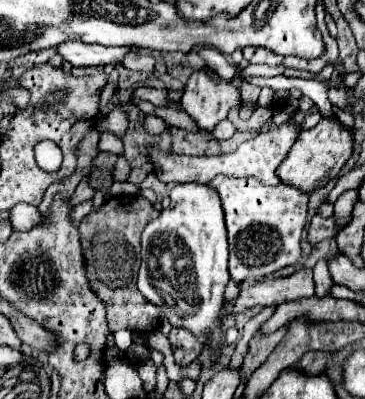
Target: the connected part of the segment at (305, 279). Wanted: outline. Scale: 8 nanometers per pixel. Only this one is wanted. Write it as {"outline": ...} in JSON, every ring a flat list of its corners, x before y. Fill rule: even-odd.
{"outline":[[300,269,288,277,276,277,266,279,260,283,254,283,252,287,240,291,232,301,226,301,224,311,228,315,238,315,248,307,254,305,280,305,284,301,296,301,304,297,312,297,314,283,312,283,312,271]]}

